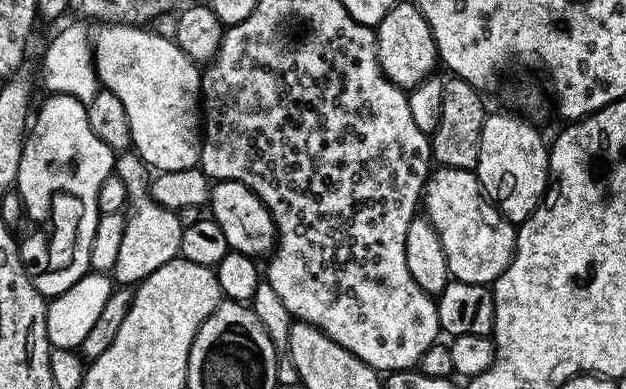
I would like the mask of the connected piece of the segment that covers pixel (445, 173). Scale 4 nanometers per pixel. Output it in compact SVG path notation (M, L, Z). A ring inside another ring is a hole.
M434 168L425 182L423 213L435 227L439 243L443 243L449 276L454 281L492 286L517 251L514 222L505 220L485 196L472 169Z

